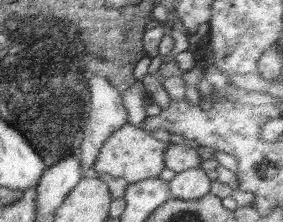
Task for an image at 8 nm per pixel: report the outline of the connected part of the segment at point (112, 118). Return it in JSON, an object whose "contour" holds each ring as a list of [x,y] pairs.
{"contour":[[[93,75],[89,78],[90,106],[88,108],[89,119],[83,130],[83,140],[81,141],[79,161],[81,162],[82,176],[92,178],[97,176],[93,169],[94,161],[98,156],[100,147],[106,142],[106,139],[121,126],[124,126],[128,120],[128,113],[123,105],[122,94],[119,93],[106,77],[102,75]]]}

